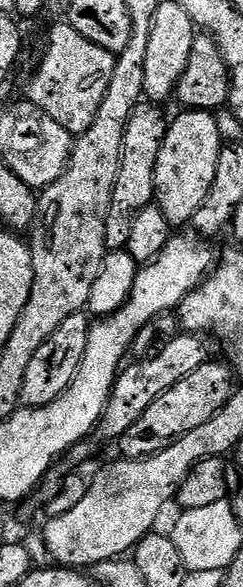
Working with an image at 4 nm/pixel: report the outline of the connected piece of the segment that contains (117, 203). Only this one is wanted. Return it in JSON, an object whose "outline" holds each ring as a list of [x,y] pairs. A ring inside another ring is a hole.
{"outline":[[[147,99],[141,100],[126,123],[120,152],[120,170],[112,188],[110,211],[106,215],[106,243],[109,250],[128,248],[130,234],[139,213],[153,204],[156,195],[154,171],[158,163],[158,151],[162,151],[162,143],[170,124],[169,114],[164,114],[160,109],[163,108],[159,104]]]}

